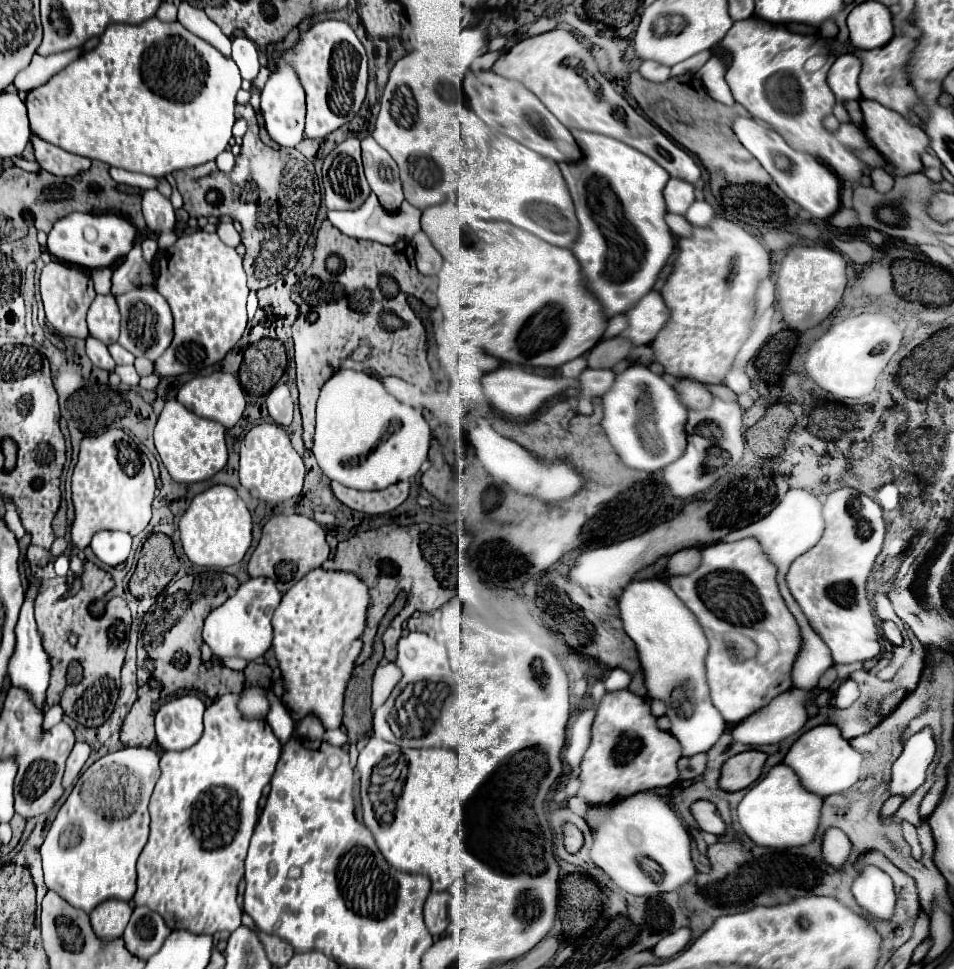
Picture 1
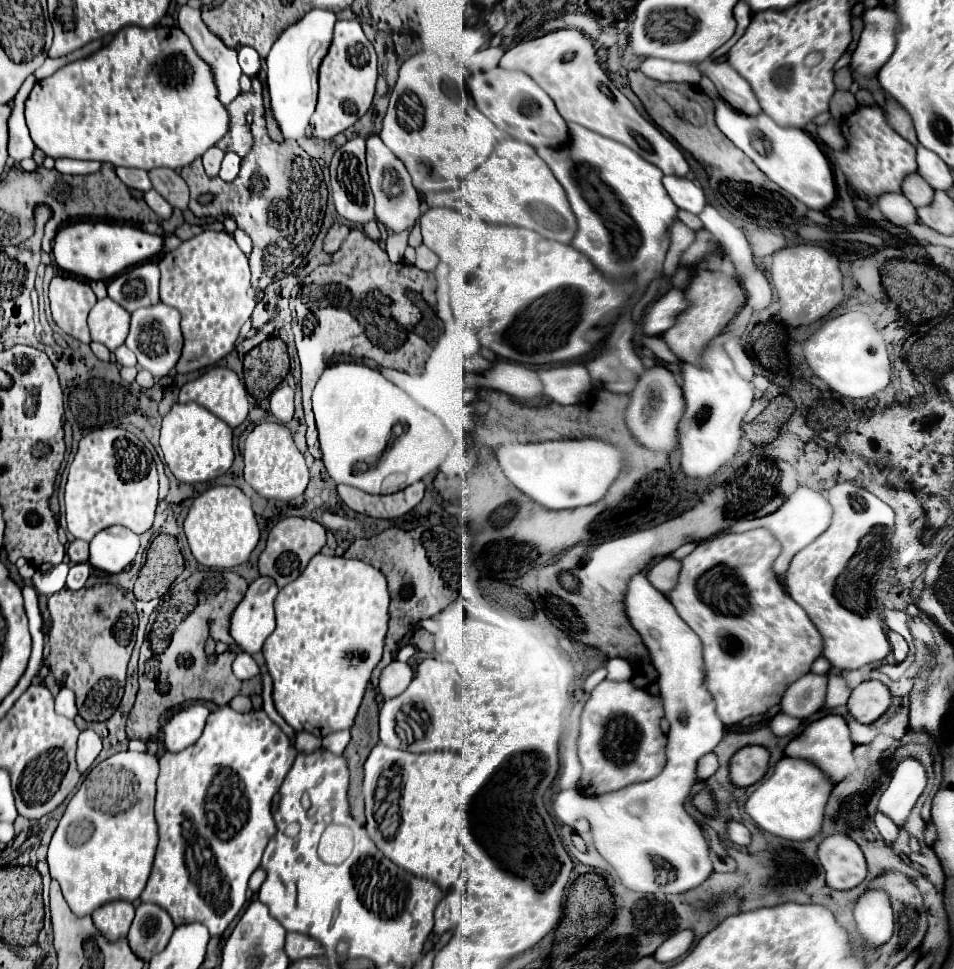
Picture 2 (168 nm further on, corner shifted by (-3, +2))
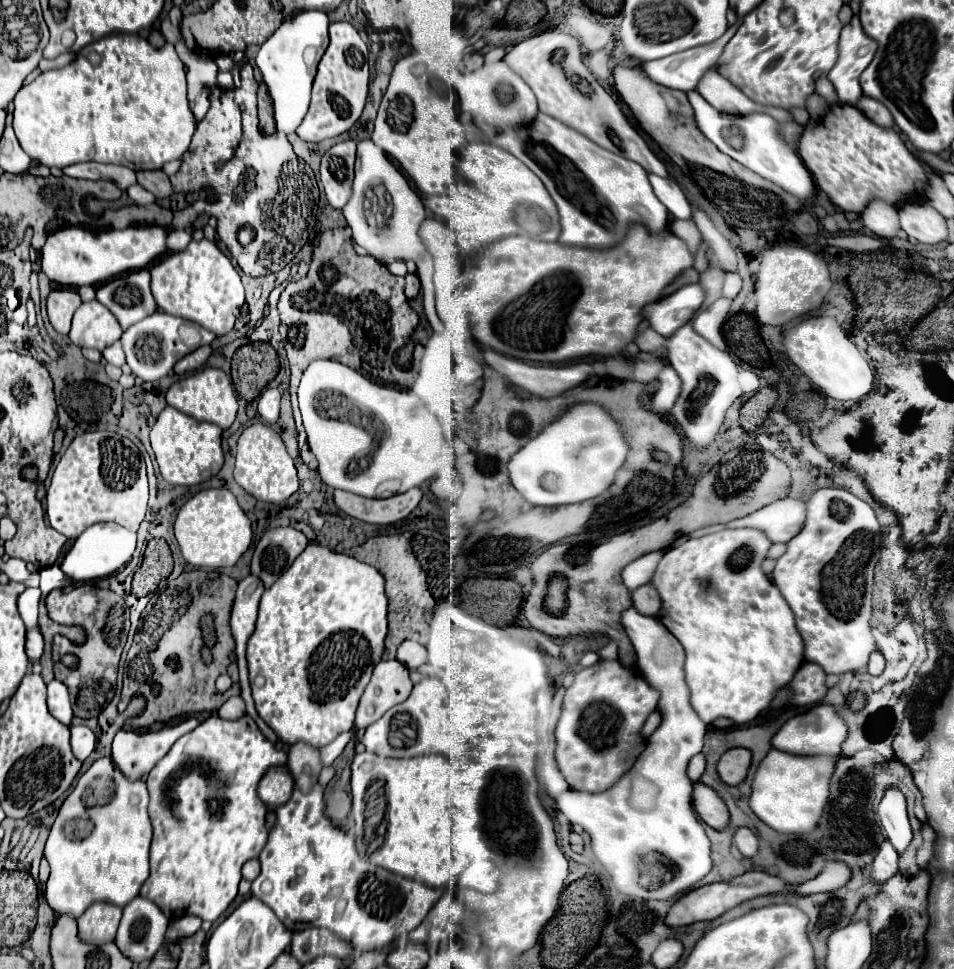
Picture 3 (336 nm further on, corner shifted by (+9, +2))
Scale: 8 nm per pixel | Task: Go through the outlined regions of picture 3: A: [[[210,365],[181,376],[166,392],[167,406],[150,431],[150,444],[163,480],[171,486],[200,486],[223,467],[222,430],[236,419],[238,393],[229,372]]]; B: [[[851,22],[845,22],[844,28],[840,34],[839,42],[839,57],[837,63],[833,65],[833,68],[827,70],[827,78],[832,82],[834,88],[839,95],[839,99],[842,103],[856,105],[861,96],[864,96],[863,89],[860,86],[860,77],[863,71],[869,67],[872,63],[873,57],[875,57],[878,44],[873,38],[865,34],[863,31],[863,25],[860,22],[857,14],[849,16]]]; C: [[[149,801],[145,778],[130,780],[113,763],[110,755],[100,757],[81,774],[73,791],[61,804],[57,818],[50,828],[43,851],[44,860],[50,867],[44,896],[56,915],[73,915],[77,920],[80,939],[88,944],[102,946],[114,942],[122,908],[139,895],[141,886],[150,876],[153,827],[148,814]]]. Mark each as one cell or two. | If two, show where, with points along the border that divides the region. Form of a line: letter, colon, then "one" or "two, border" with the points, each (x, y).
A: two, border (167, 405), (172, 405), (202, 421), (218, 425), (222, 429)
B: one
C: two, border (121, 909), (115, 903), (96, 901), (75, 918)

